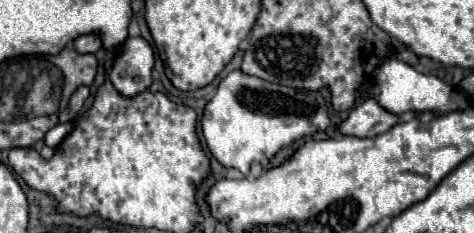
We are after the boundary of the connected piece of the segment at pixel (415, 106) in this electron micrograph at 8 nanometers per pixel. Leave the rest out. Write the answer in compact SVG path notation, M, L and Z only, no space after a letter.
M395 56L393 58L387 58L387 62L383 62L381 68L377 68L373 80L377 84L377 94L379 94L377 100L389 112L395 112L395 114L403 114L403 112L445 114L445 112L451 112L451 110L457 108L455 102L451 102L451 96L453 96L455 88L451 88L449 84L445 84L437 76L421 74L421 72L413 70L409 64L401 62Z

